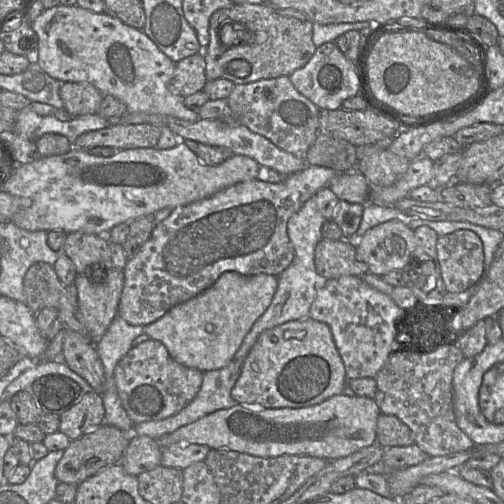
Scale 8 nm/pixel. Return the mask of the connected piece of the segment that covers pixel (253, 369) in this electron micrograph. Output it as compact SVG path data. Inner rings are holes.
M309 317L291 320L262 332L249 350L231 389L237 404L256 408L299 408L341 394L347 374L330 327Z

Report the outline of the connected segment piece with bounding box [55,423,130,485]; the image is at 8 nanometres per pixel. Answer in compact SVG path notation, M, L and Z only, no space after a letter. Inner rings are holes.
M107 423L86 432L80 438L72 440L64 450L63 456L55 469L57 481L79 485L99 471L120 463L129 440L130 434Z

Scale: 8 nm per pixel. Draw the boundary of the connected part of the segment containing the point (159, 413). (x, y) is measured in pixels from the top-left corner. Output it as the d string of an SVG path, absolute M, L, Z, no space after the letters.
M152 338L133 346L116 364L114 379L121 403L133 424L157 421L180 412L198 393L203 379L203 372L189 368L177 362L165 345Z

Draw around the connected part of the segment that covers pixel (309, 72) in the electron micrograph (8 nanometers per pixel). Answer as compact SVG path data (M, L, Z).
M327 42L316 48L307 64L289 76L294 87L303 96L322 109L337 110L342 108L344 100L361 95L356 66L337 47L335 42Z

